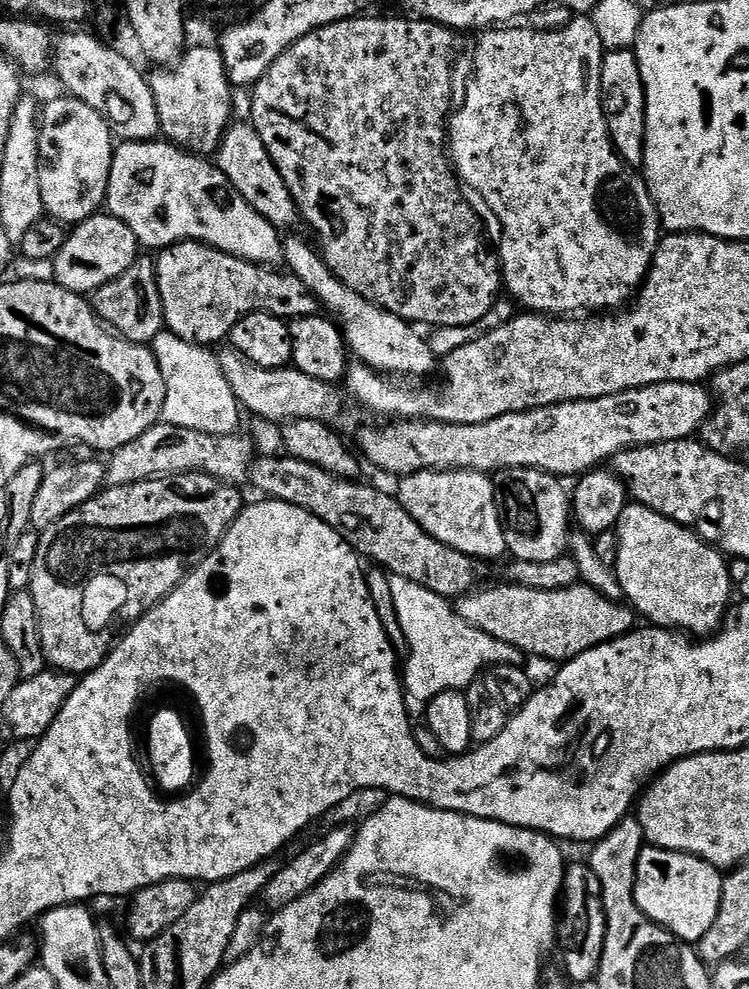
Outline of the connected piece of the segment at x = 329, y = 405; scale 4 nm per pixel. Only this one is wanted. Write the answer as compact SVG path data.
M227 350L219 353L220 370L230 390L236 395L236 403L245 413L275 422L290 420L319 420L332 422L340 412L340 398L327 380L315 380L296 368L260 368L245 360L239 352Z

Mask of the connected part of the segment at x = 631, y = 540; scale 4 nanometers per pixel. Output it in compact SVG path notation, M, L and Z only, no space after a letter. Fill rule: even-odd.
M626 503L614 527L614 573L624 591L624 600L637 613L640 611L648 619L645 621L649 625L657 628L693 634L710 627L712 620L708 615L720 607L723 609L729 603L727 600L730 595L725 559L715 547L712 548L707 548L685 525L674 523L670 518L650 510L645 504Z

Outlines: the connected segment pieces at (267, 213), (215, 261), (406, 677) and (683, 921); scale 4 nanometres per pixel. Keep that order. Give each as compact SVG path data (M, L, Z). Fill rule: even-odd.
M251 123L235 124L220 137L214 153L215 167L224 175L229 188L243 198L255 212L262 214L262 218L271 222L273 229L290 227L298 220L298 209L292 202L288 187L280 179L274 162L266 154L266 148L262 146L262 140L253 131Z
M196 240L171 244L157 256L154 271L162 324L182 342L213 346L231 333L241 316L251 312L268 312L288 322L298 316L317 315L316 298L287 271L271 272L271 267L240 260Z
M389 579L388 596L392 613L396 615L396 625L400 631L399 639L404 640L408 653L402 656L402 691L409 701L420 706L427 705L438 694L464 690L468 684L481 675L485 666L519 665L522 653L506 642L498 642L485 632L471 628L449 601L444 600L434 590L426 590L426 586L418 586L418 582L409 580Z
M644 846L635 866L633 898L638 910L651 923L671 932L680 942L695 942L708 928L714 915L721 880L721 873L699 856Z

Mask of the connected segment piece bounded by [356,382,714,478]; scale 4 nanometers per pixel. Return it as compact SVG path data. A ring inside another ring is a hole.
M666 382L665 384L651 384L645 388L635 388L626 390L618 394L610 394L602 398L593 400L571 400L569 404L552 404L548 408L532 408L528 412L511 412L505 416L494 418L490 422L478 422L477 424L442 424L437 420L402 420L393 419L385 428L364 428L356 436L356 444L360 447L360 452L376 468L381 468L384 472L389 472L395 478L403 478L415 472L450 472L453 470L463 470L465 472L482 472L485 474L495 473L501 468L536 468L538 471L551 474L557 478L564 476L579 477L581 474L595 469L605 458L611 458L621 452L623 448L639 448L642 444L661 444L662 442L674 442L675 440L687 440L695 437L699 433L701 425L707 420L712 412L713 400L710 392L703 383L687 384L686 382Z

